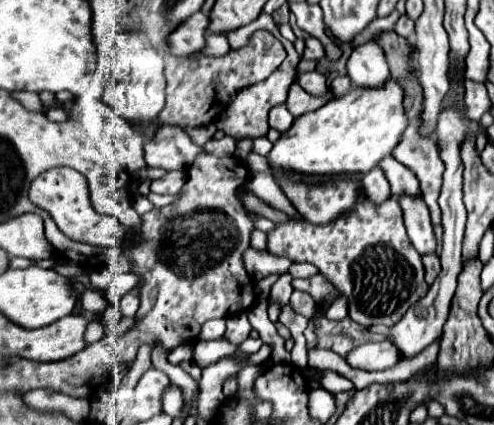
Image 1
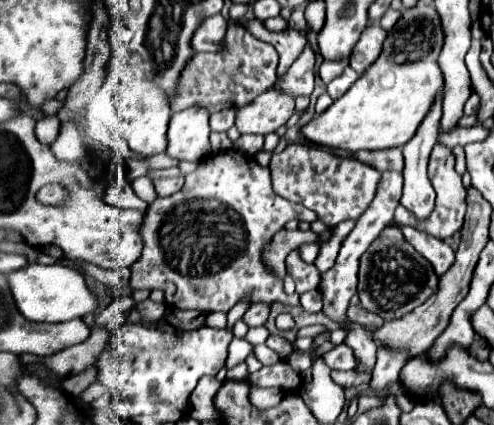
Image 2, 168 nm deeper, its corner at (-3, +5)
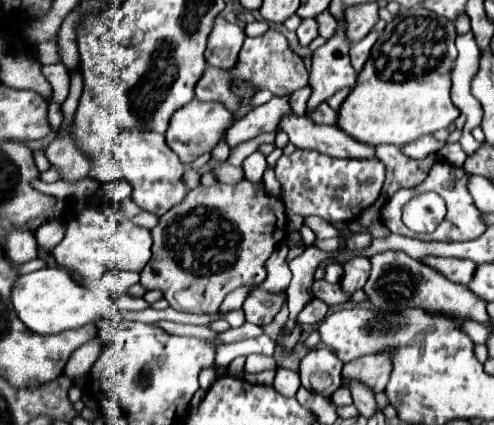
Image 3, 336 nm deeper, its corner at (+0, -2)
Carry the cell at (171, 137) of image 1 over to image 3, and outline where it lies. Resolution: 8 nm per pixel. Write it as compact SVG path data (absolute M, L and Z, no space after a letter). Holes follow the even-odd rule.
M193 99L185 107L181 107L177 113L173 113L173 119L165 133L165 139L167 139L167 145L177 153L181 163L187 165L193 159L197 159L199 155L211 153L213 147L219 145L225 131L229 129L229 123L231 125L235 123L235 115L223 103L209 103L209 101L201 103L201 101Z

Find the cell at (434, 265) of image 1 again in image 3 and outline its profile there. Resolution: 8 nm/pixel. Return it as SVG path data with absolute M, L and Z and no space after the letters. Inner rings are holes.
M427 257L427 259L423 259L423 263L427 263L429 267L437 269L439 273L443 273L449 281L461 283L461 285L467 285L473 279L473 271L477 269L477 263L473 263L471 259Z

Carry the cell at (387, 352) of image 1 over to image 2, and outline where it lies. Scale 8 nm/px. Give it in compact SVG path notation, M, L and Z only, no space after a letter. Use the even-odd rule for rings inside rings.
M348 344L334 346L332 350L328 350L324 354L324 360L330 368L336 368L336 370L354 370L356 368L356 356L352 356L352 348L348 348Z

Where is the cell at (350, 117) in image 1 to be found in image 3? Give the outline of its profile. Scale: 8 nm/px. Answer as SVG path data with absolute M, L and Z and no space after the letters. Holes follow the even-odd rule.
M411 7L409 11L401 9L395 15L395 19L387 23L385 31L373 45L369 61L365 63L363 71L357 77L355 89L349 93L349 97L339 109L337 125L357 141L369 143L373 147L381 143L401 147L423 135L449 127L461 115L461 111L451 101L451 69L455 59L457 59L455 25L447 17L441 17L423 7Z

